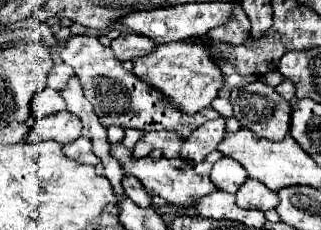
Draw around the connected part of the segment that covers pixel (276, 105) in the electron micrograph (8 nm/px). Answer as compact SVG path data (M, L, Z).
M253 81L233 89L229 101L233 105L233 117L257 137L281 141L289 133L291 103L281 99L273 87Z

